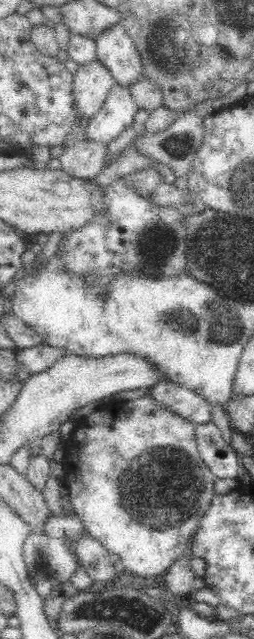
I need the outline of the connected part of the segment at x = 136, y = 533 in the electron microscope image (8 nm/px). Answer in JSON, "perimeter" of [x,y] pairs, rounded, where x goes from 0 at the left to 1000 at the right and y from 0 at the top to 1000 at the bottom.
{"perimeter":[[[579,621],[535,623],[535,626],[504,626],[504,629],[457,629],[441,635],[441,642],[382,643],[346,654],[299,659],[295,674],[264,685],[264,706],[252,715],[260,732],[252,736],[248,757],[268,765],[268,781],[291,795],[295,804],[315,809],[335,831],[378,840],[409,858],[433,865],[465,867],[469,876],[492,886],[492,900],[508,906],[531,906],[539,901],[622,901],[654,897],[657,889],[701,873],[740,864],[756,837],[772,833],[780,818],[795,808],[811,804],[831,792],[835,779],[846,775],[843,754],[846,748],[827,734],[803,726],[783,710],[772,693],[772,664],[756,664],[709,651],[630,640],[614,629]]]}

